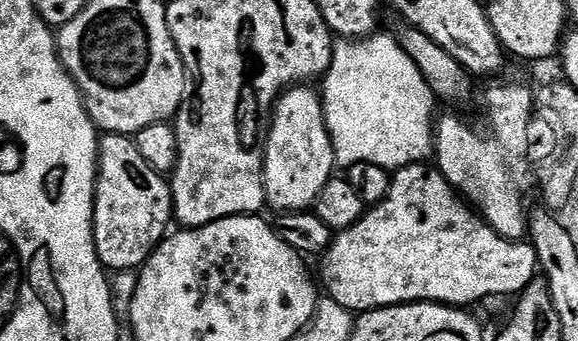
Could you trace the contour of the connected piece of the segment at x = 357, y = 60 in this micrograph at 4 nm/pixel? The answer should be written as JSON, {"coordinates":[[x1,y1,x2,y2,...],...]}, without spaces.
{"coordinates":[[382,31,374,32,372,37,362,37,360,39,341,39,333,46,333,58,329,64,329,69,325,72,323,84,320,86,321,106,325,112,325,126,329,132,329,138,333,144,333,159,338,166,341,165,345,169,360,167,363,165,374,165,375,167,383,167,390,171,405,169,409,165,419,165,428,162,435,153,435,116,433,112,439,106,438,98,434,97,431,87,427,83,427,79,419,71,419,67,415,67,415,63,407,51,403,51,401,44,396,39,392,32,381,33]]}

